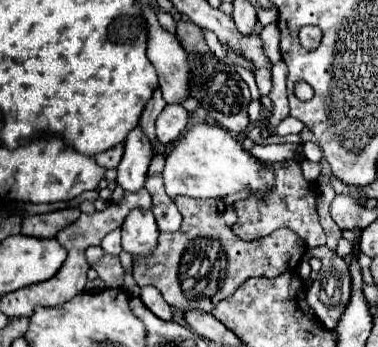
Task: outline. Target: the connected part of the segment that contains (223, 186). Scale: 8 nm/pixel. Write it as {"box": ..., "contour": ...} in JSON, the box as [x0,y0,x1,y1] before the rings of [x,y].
{"box":[163,122,273,198],"contour":[[[209,122],[193,124],[191,130],[187,130],[185,136],[175,142],[167,154],[163,180],[171,198],[225,198],[227,194],[243,190],[247,184],[251,186],[251,192],[259,192],[263,196],[273,186],[273,174],[261,168],[261,162],[247,154],[241,144],[229,136],[229,132],[225,132],[225,128]]]}

